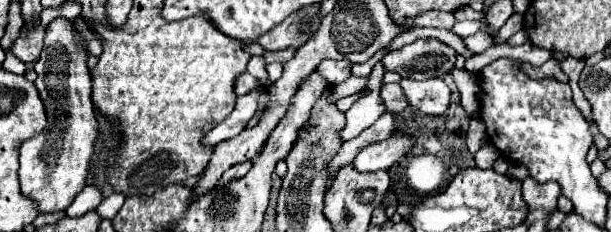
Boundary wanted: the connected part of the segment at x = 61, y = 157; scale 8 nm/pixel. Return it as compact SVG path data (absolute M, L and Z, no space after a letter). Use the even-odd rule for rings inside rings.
M58 18L48 26L42 56L34 66L34 70L38 74L34 84L36 84L40 98L44 102L44 108L48 112L48 128L44 128L44 132L40 132L40 136L34 136L30 140L24 140L24 144L20 144L20 172L18 172L22 194L38 204L40 214L64 212L74 202L74 198L82 192L82 188L86 186L90 158L94 154L94 142L98 140L98 122L96 122L94 104L90 98L92 76L86 66L86 56L88 56L88 52L86 52L84 44L80 42L80 38L76 36L70 20Z

